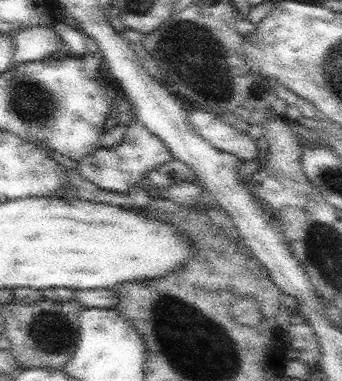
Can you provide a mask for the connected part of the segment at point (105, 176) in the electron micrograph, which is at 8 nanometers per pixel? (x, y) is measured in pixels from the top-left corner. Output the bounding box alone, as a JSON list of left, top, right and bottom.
[78,118,172,193]

